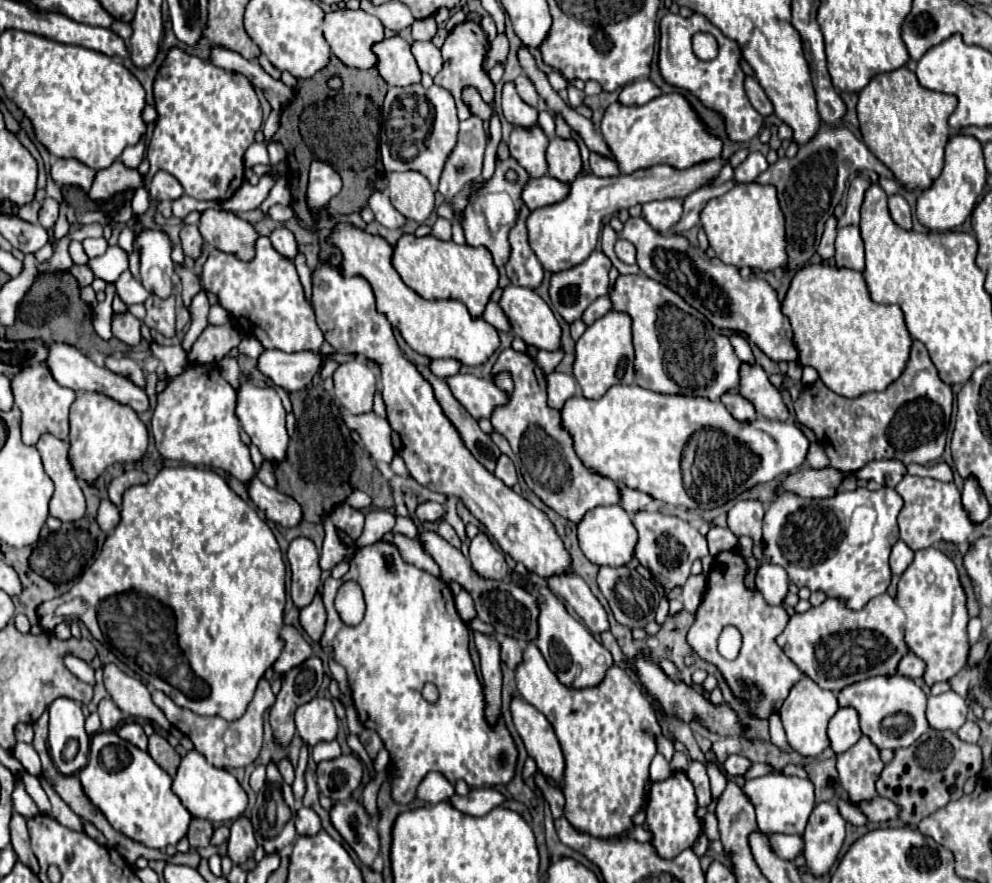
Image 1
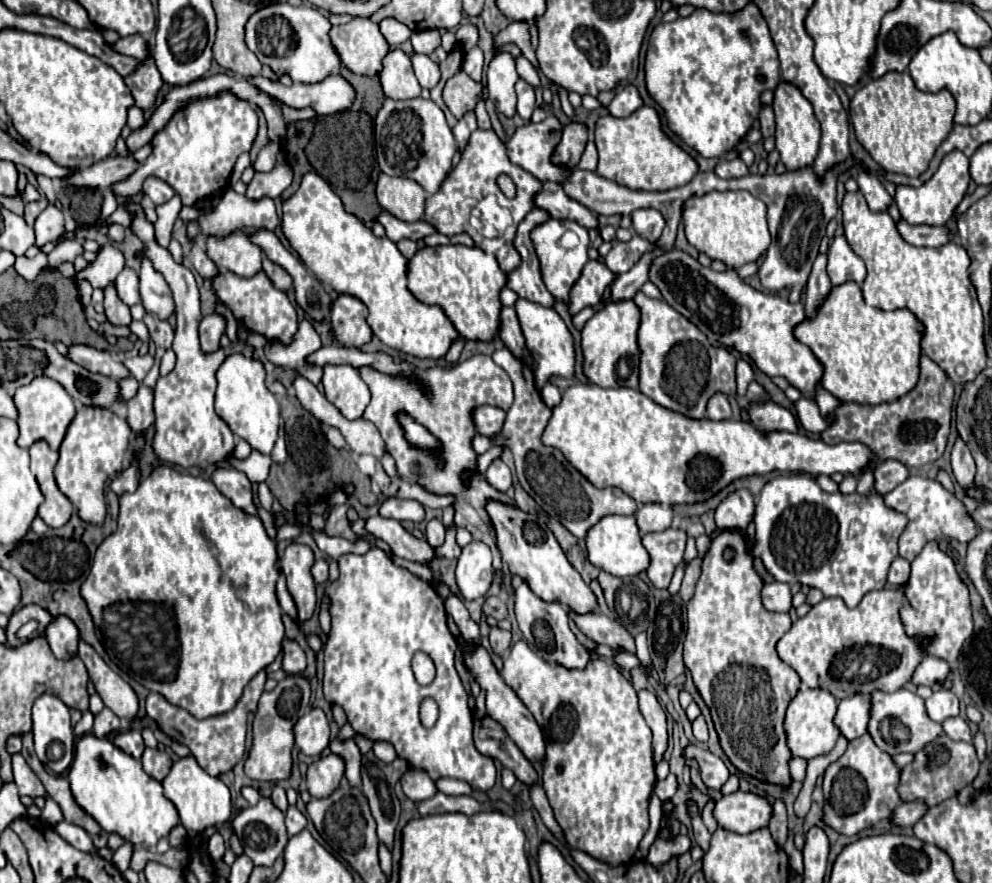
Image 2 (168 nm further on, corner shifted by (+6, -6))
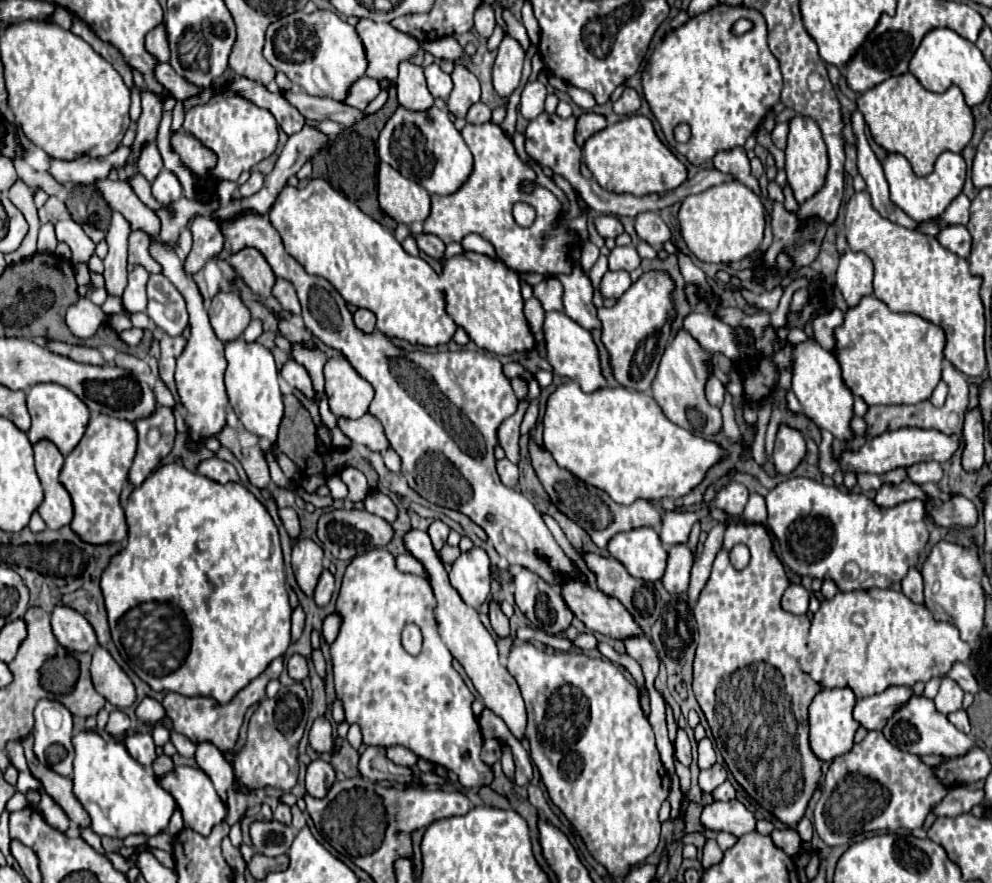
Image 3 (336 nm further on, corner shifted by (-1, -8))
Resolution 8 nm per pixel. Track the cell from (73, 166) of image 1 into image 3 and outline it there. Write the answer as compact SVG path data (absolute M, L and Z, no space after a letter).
M154 142L148 144L148 146L142 150L142 154L140 154L138 162L136 162L136 170L138 170L148 182L152 182L152 180L158 176L158 172L162 170L162 156L160 156L160 152L158 152L158 148L156 148Z

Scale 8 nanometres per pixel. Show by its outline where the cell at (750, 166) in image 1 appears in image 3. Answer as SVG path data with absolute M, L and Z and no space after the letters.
M744 146L742 148L732 148L730 152L718 152L718 156L714 156L714 166L722 174L730 174L734 180L746 184L756 194L760 194L758 180L750 174L750 160L746 156Z

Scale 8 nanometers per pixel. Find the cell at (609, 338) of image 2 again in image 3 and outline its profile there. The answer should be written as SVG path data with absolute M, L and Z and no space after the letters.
M648 272L634 282L612 308L598 309L602 322L602 344L610 354L610 364L618 384L630 390L646 392L656 376L660 356L672 336L672 280L664 272Z

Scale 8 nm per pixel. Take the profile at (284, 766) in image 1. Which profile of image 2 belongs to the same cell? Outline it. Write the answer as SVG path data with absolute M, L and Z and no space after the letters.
M275 786L273 788L273 794L271 794L271 802L281 810L281 812L285 812L287 810L287 796L285 796L285 790L281 788L281 786Z

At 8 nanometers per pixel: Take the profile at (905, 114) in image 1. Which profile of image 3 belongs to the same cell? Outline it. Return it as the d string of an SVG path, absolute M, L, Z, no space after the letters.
M910 72L892 76L866 90L856 100L856 104L858 110L864 114L874 142L880 144L886 152L902 154L912 164L916 176L928 176L942 152L962 152L974 132L972 110L966 106L958 86L936 94L924 90Z

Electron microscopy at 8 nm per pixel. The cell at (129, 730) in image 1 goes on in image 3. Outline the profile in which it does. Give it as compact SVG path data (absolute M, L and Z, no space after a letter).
M136 732L136 734L126 736L124 744L126 744L130 756L134 756L146 770L150 770L154 758L156 758L156 744L154 744L152 736Z

